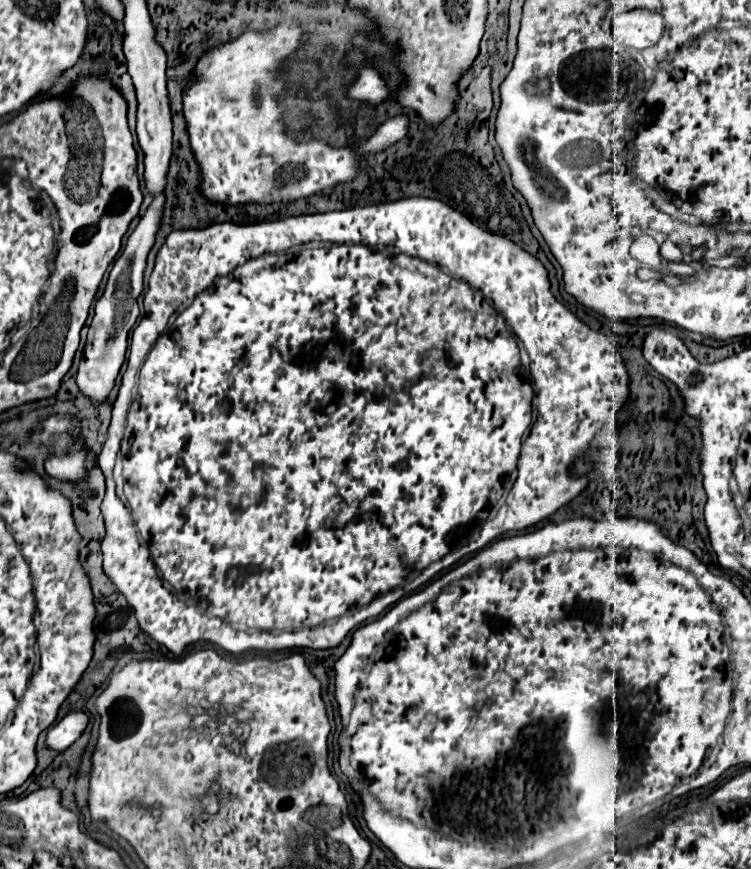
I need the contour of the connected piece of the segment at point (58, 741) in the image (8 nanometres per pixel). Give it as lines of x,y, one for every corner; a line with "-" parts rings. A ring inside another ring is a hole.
82,711
68,713
60,723
56,723
54,727
48,729
46,745
54,751
64,751
84,733
86,725
88,725
86,713
82,713

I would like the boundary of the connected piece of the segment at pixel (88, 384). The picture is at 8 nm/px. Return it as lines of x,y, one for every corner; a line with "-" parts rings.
164,193
154,195
150,207
146,213
140,217
136,229
130,233
124,251
118,255
118,259
112,265
112,271
106,281
104,293
98,297
94,305
94,317
90,323
88,339
84,345
84,355
76,373
76,385
80,395
84,395
92,405
102,405
116,381
116,375
124,363
124,353
126,353
126,341
128,333
136,323
136,317
140,313
138,309
138,295
142,293
142,273
146,267
146,257
154,245
156,231
160,227
160,219
164,213

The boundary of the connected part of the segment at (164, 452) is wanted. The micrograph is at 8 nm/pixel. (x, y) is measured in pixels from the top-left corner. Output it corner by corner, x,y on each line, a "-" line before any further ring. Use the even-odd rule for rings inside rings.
406,197
406,199
398,199
398,201
390,201
390,203
382,203
382,205
370,205
370,207
354,207
354,209
344,209
344,211
328,211
328,213
316,213
316,215
298,215
298,217
286,217
286,219
278,219
278,221
264,221
264,223
250,223
250,225
236,225
236,223
216,223
216,225
210,225
210,227
206,227
206,229
194,229
194,231
172,231
172,233
170,233
170,235
168,235
168,237
166,237
166,243
164,243
164,245
162,245
162,249
160,249
160,251
158,251
158,257
156,257
156,265
154,265
154,271
152,271
152,275
150,275
150,281
148,281
148,291
146,291
146,295
144,295
144,315
142,315
142,319
140,319
140,321
138,321
138,325
136,325
136,329
134,329
134,333
132,333
132,343
130,343
130,355
128,355
128,367
126,367
126,371
124,371
124,375
122,375
122,385
120,385
120,391
118,391
118,399
116,399
116,401
114,401
114,409
112,409
112,416
111,416
111,421
110,421
110,429
108,429
108,439
106,439
106,443
104,443
104,447
102,447
102,451
100,451
100,455
98,455
98,467
100,467
100,469
102,469
102,473
104,473
104,475
106,475
106,495
104,495
104,501
102,501
102,507
100,507
100,509
102,509
102,515
104,515
104,521
106,521
106,535
104,535
104,539
102,539
102,553
104,553
104,573
106,573
106,575
108,575
108,579
110,579
110,581
112,581
112,583
114,583
114,585
116,585
116,587
118,587
118,591
120,591
120,593
122,593
122,595
124,595
124,597
126,597
126,601
128,601
128,605
130,605
130,607
132,607
132,609
134,609
134,613
136,613
136,619
138,619
138,625
140,625
140,629
142,629
142,631
144,631
144,633
148,633
148,635
150,635
150,637
152,637
152,639
154,639
154,641
156,641
156,643
160,643
160,645
164,645
164,647
166,647
166,649
168,649
168,651
172,651
172,653
174,653
174,655
180,655
180,653
182,653
182,651
184,651
184,647
186,647
186,645
190,645
190,644
192,644
192,643
196,643
196,641
200,641
200,639
202,639
202,641
206,641
206,642
208,642
208,643
210,643
210,644
213,644
213,645
214,645
214,646
216,646
216,647
219,647
219,648
222,648
222,649
226,649
226,651
227,651
227,652
228,652
228,653
230,653
230,654
233,654
233,655
241,655
241,654
244,654
244,653
246,653
246,652
247,652
247,651
250,651
250,650
252,650
252,649
253,649
253,650
258,650
258,651
280,651
280,649
290,649
290,647
308,647
308,649
332,649
332,647
338,647
338,645
340,645
340,643
342,643
342,639
344,639
344,637
346,637
346,635
348,635
348,631
352,631
352,629
354,629
354,627
358,627
358,625
362,625
362,623
366,623
366,621
368,621
368,619
374,619
374,617
348,617
348,615
350,615
350,613
348,613
348,607
368,607
368,605
372,605
372,607
390,607
390,605
394,605
394,603
396,603
396,601
398,601
398,599
402,599
402,597
406,597
406,595
408,595
408,593
412,593
412,591
416,591
416,589
418,589
418,587
420,587
420,585
424,585
424,583
428,583
428,581
430,581
430,579
432,579
432,577
434,577
434,575
438,575
438,573
440,573
440,571
444,571
444,569
448,569
448,567
452,567
452,565
455,565
455,564
456,564
456,563
457,563
457,562
458,562
458,561
460,561
460,559
462,559
462,557
464,557
464,555
470,555
470,553
476,553
476,551
480,551
480,549
484,549
484,547
486,547
486,545
488,545
488,543
492,543
492,541
494,541
494,539
496,539
496,537
500,537
500,535
504,535
504,533
508,533
508,531
518,531
518,529
526,529
526,527
530,527
530,525
536,525
536,523
538,523
538,521
542,521
542,519
544,519
544,517
548,517
548,515
552,515
552,513
554,513
554,511
557,511
557,510
558,510
558,507
560,507
560,505
566,505
566,503
569,503
569,502
570,502
570,501
572,501
572,499
574,499
574,497
576,497
576,495
578,495
578,493
580,493
580,491
584,491
584,489
586,489
586,487
588,487
588,483
590,483
590,481
594,481
594,479
598,479
598,477
610,477
610,475
611,475
611,481
615,481
615,480
616,480
616,477
618,477
618,473
617,473
617,471
618,471
618,465
620,465
620,459
622,459
622,445
620,445
620,437
618,437
618,413
620,413
620,409
622,409
622,407
624,407
624,405
626,405
626,401
628,401
628,397
630,397
630,377
628,377
628,369
626,369
626,365
624,365
624,359
622,359
622,355
620,355
620,353
618,353
618,349
616,349
616,347
614,347
614,345
612,345
612,343
610,343
610,341
608,341
608,337
606,337
606,335
604,335
604,333
598,333
598,331
592,331
592,329
590,329
590,327
588,327
588,325
584,325
584,323
582,323
582,321
580,321
580,319
578,319
578,317
576,317
576,315
574,315
574,313
570,313
570,311
568,311
568,309
566,309
566,307
564,307
564,305
562,305
562,303
558,303
558,301
556,301
556,299
554,299
554,295
552,295
552,293
550,293
550,279
548,279
548,271
546,271
546,267
544,267
544,265
542,265
542,263
540,263
540,261
538,261
538,259
536,259
536,257
532,257
532,255
530,255
530,253
526,253
526,251
524,251
524,249
520,249
520,247
518,247
518,245
516,245
516,243
514,243
514,241
510,241
510,239
506,239
506,237
502,237
502,235
494,235
494,233
488,233
488,231
482,231
482,229
480,229
480,227
476,227
476,225
474,225
474,223
472,223
472,221
470,221
470,219
468,219
468,217
464,217
464,215
462,215
462,213
458,213
458,211
454,211
454,209
452,209
452,207
448,207
448,205
446,205
446,203
442,203
442,201
438,201
438,199
428,199
428,197
-
535,395
536,395
536,407
538,407
538,415
536,415
536,423
534,423
534,427
532,427
532,431
530,431
530,435
528,435
528,439
526,439
526,441
524,441
524,445
522,445
522,435
524,435
524,433
526,433
526,429
528,429
528,425
530,425
530,419
532,419
532,407
530,407
530,405
532,405
532,397
534,397
534,396
535,396
-
596,432
603,432
603,437
604,437
604,438
605,438
605,440
606,440
606,447
602,447
602,448
597,448
597,447
595,447
595,446
594,446
594,438
595,438
595,437
596,437
-
122,437
124,437
124,441
126,441
126,443
124,443
124,445
126,445
126,447
124,447
124,459
122,459
122,463
124,463
124,471
122,471
122,477
124,477
124,481
126,481
126,483
128,483
128,485
130,485
130,487
132,487
132,491
130,491
130,493
128,493
128,495
126,495
126,497
128,497
128,507
130,507
130,509
128,509
128,507
126,507
126,505
124,505
124,503
122,503
122,499
118,499
118,495
116,495
116,491
114,491
114,489
116,489
116,483
114,483
114,479
112,479
112,467
114,467
114,461
116,461
116,455
118,455
118,453
119,453
119,451
120,451
120,445
121,445
121,441
122,441
-
578,461
592,461
592,471
590,471
590,473
586,473
586,475
582,475
582,477
576,477
576,475
572,475
572,467
574,467
574,465
576,465
576,463
578,463
-
516,463
518,463
518,477
516,477
516,483
514,483
514,487
512,487
512,489
510,489
510,493
508,493
508,497
506,497
506,501
504,501
504,505
502,505
502,507
500,507
500,509
496,509
496,505
498,505
498,501
500,501
500,499
502,499
502,495
504,495
504,491
506,491
506,483
508,483
508,479
510,479
510,475
512,475
512,471
514,471
514,467
516,467
-
460,541
464,541
464,545
462,545
462,547
460,547
460,549
456,549
456,545
458,545
458,543
460,543
-
410,573
412,573
412,575
414,575
414,573
416,573
416,579
408,579
408,583
402,583
402,581
404,581
404,579
406,579
406,577
408,577
408,575
410,575
-
160,575
162,575
162,579
166,579
166,581
168,581
168,583
170,583
170,585
172,585
172,587
174,587
174,589
178,589
178,591
182,591
182,593
184,593
184,597
186,597
186,601
180,601
180,599
178,599
178,597
176,597
176,595
174,595
174,593
172,593
172,591
168,591
168,589
164,589
164,585
162,585
162,579
160,579

